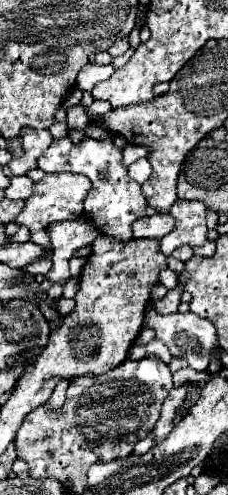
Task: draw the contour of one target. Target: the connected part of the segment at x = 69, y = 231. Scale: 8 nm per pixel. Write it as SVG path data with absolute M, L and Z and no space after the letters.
M72 219L49 225L47 228L52 243L52 271L46 275L52 283L70 279L69 260L72 253L86 247L98 235L98 229L89 219Z

